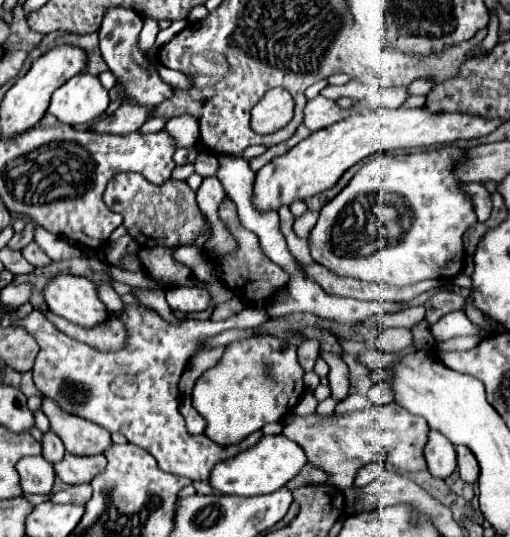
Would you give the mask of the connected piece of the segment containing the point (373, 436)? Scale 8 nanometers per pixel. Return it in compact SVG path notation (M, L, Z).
M391 403L383 407L369 405L363 411L345 415L311 413L307 417L301 417L293 413L291 421L283 425L283 435L303 445L309 463L327 473L327 483L345 491L353 485L353 477L357 475L357 471L373 461L387 461L401 471L427 469L423 455L423 449L427 445L427 429L429 427L423 417L405 411L399 403Z

